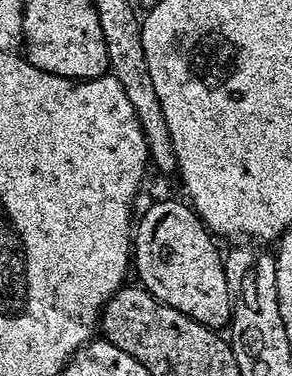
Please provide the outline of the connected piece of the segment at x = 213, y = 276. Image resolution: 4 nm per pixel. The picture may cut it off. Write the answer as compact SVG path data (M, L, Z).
M159 200L156 204L151 204L144 210L143 217L141 217L140 220L138 217L137 223L133 228L133 268L134 271L135 268L139 271L138 283L146 288L160 304L170 309L172 313L185 315L193 322L197 322L201 326L205 326L212 330L220 330L219 328L226 329L231 323L231 286L229 277L227 277L223 269L224 257L221 255L221 252L219 256L218 250L215 249L214 242L216 243L216 241L213 239L212 233L208 232L207 227L203 225L199 215L195 213L195 209L188 206L186 203L183 204L177 200Z

